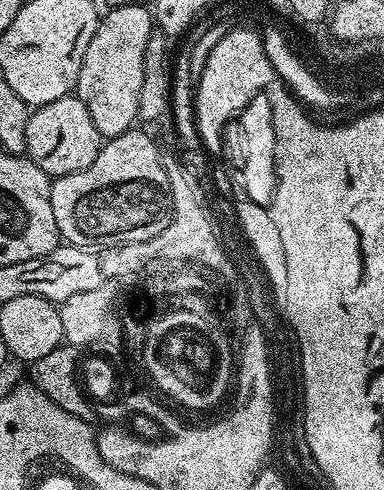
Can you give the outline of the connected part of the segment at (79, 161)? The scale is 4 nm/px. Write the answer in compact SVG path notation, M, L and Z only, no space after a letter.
M69 94L54 102L46 102L31 109L26 122L26 155L50 178L86 170L98 158L102 137L90 110L79 96Z

